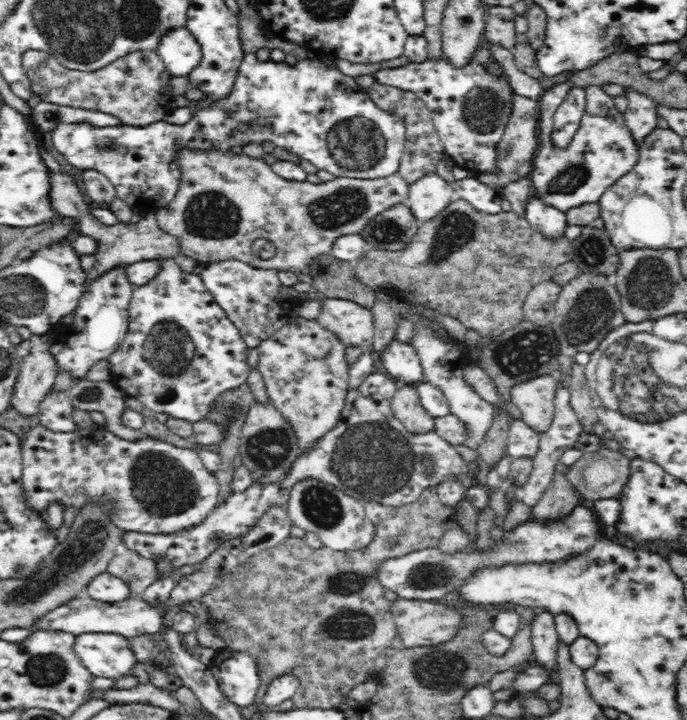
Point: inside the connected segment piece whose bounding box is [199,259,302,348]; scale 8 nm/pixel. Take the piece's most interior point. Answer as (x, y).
(254, 299)

